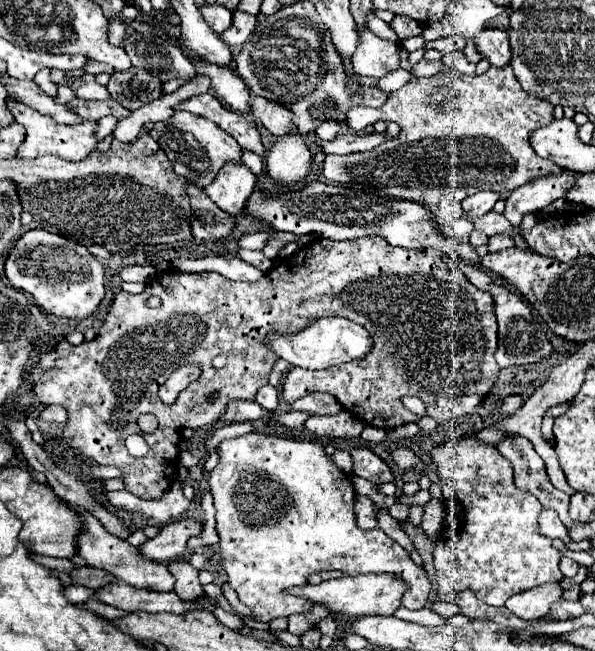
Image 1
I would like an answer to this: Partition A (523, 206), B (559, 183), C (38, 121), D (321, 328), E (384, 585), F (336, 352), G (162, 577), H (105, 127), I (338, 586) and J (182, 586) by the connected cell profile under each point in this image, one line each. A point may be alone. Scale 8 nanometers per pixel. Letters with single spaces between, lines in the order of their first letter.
A B
C
D F
E I
G
H
J

